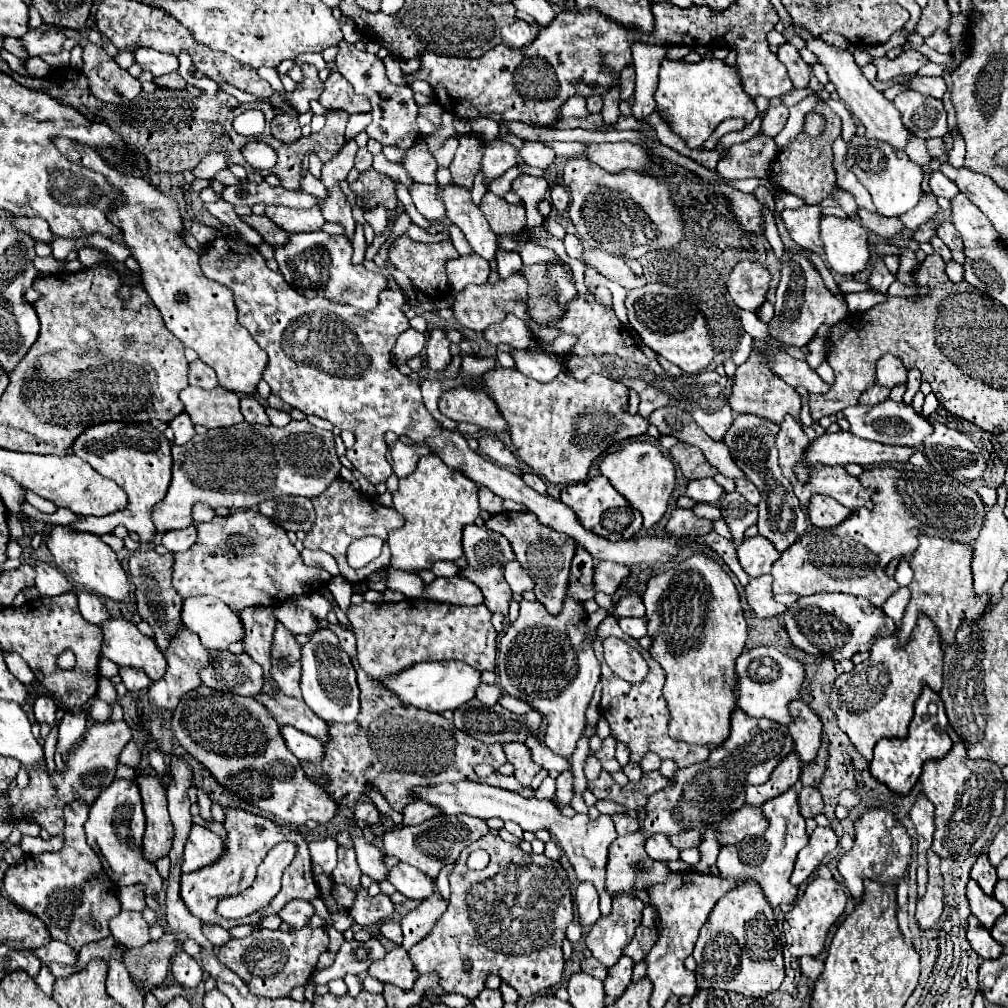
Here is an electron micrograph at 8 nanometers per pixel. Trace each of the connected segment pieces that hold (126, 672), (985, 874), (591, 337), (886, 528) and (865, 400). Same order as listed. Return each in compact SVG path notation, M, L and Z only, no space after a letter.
M121 666L119 668L119 676L121 676L123 684L127 686L127 690L143 690L143 688L151 686L151 678L143 670L139 670L139 668Z
M981 854L977 858L977 862L973 864L971 878L985 890L985 894L989 894L989 896L993 894L993 888L995 888L995 882L997 882L997 874L995 874L995 868L989 864L987 854Z
M585 292L579 294L575 300L567 302L563 306L563 314L553 324L539 324L535 320L529 322L529 328L533 336L541 344L551 344L561 334L573 334L577 336L575 346L563 354L565 358L565 370L575 380L585 380L591 374L603 374L607 378L613 378L627 388L633 388L641 396L639 414L649 418L649 414L663 406L677 406L679 410L687 412L695 424L699 424L713 440L719 440L725 436L725 430L729 422L733 420L733 410L729 406L729 396L733 388L733 376L719 376L715 370L705 370L701 374L681 374L681 376L667 376L667 372L659 366L657 360L649 360L639 346L635 346L633 336L629 330L617 320L611 306L603 306L595 300L593 294Z
M871 466L865 468L859 476L863 488L873 488L871 502L875 504L873 510L855 510L847 520L833 528L817 528L807 526L807 532L773 564L773 592L785 594L793 592L797 596L811 596L815 592L847 592L853 596L867 598L871 604L881 608L891 594L869 594L871 586L867 586L867 572L885 568L895 556L913 554L917 546L919 532L927 532L929 536L973 542L981 530L981 522L985 520L985 504L977 496L975 490L961 484L949 474L939 472L921 472L921 470L897 470L893 466Z
M873 386L873 388L869 388L869 390L859 398L859 404L877 406L877 404L881 404L883 400L889 398L889 392L891 392L891 390L885 390L885 388L881 388L881 386Z

